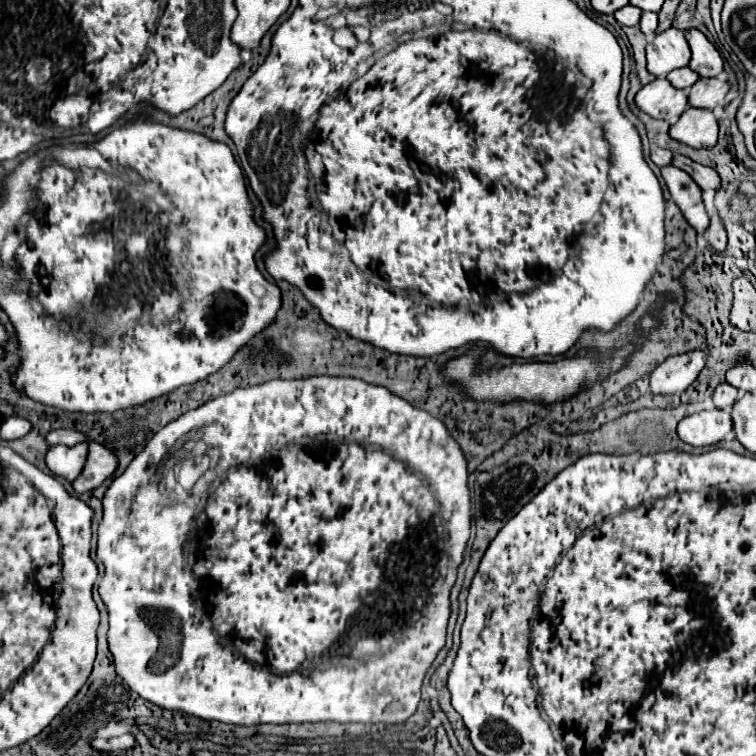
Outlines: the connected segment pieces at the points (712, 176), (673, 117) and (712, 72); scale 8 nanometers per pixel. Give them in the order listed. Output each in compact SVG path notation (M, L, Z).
M674 155L674 167L686 171L700 189L712 189L712 191L718 191L720 189L720 175L712 169L712 167L706 167L706 165L700 165L684 155Z
M656 79L638 91L636 105L650 117L664 119L672 125L686 111L688 95L686 91L676 91L666 79Z
M696 29L686 33L686 39L692 47L692 61L690 69L694 69L698 75L704 77L716 77L724 71L724 59L718 53L718 49Z

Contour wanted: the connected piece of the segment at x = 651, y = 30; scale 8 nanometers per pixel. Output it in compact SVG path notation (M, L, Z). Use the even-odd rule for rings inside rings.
M644 13L640 29L646 35L646 39L652 41L656 37L656 29L658 29L658 15L656 13Z

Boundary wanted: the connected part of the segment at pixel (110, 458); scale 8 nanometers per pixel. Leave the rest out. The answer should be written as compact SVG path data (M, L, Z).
M92 441L88 451L88 461L80 477L72 483L76 493L88 493L96 487L100 487L114 471L118 469L118 457L114 451L104 447L102 443Z

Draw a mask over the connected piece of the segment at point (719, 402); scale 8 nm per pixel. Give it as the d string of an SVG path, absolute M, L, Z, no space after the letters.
M726 381L720 383L714 391L714 405L718 409L730 409L736 403L736 399L738 399L738 389Z

